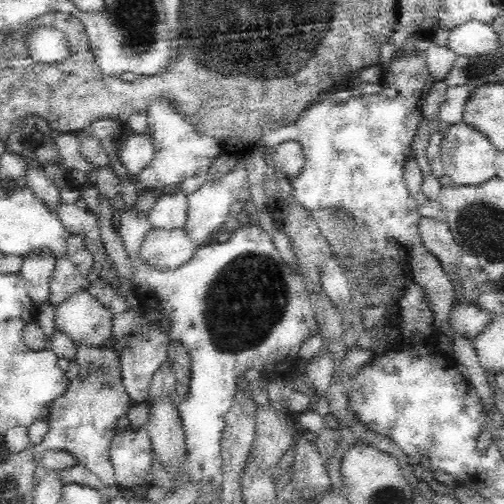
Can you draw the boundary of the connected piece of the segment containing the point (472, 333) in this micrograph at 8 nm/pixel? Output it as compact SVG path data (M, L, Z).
M472 300L456 305L449 316L450 327L455 333L472 340L486 330L486 326L492 325L492 320L494 316L480 309Z

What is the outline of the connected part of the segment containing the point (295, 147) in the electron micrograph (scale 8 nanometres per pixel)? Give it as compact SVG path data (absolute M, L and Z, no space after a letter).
M286 140L270 150L274 168L278 174L284 174L290 182L302 172L305 165L302 145L295 140Z

